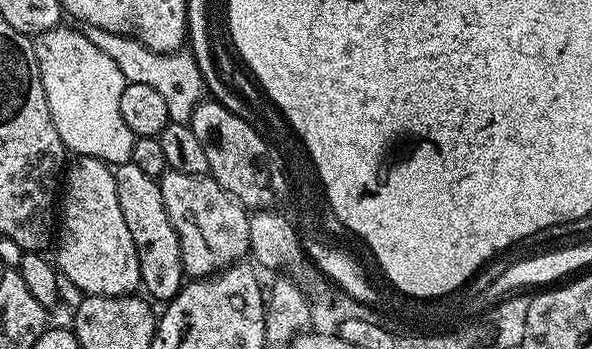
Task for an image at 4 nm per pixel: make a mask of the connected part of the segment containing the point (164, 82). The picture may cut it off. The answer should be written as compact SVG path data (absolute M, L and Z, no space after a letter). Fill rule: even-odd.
M85 26L83 32L99 52L107 52L111 60L115 60L115 68L123 72L126 83L147 84L163 96L167 104L167 116L170 122L184 122L191 120L197 105L206 97L205 77L199 72L199 64L195 60L192 49L182 48L172 50L170 54L155 52L147 48L137 38L126 34L107 32L103 28Z

